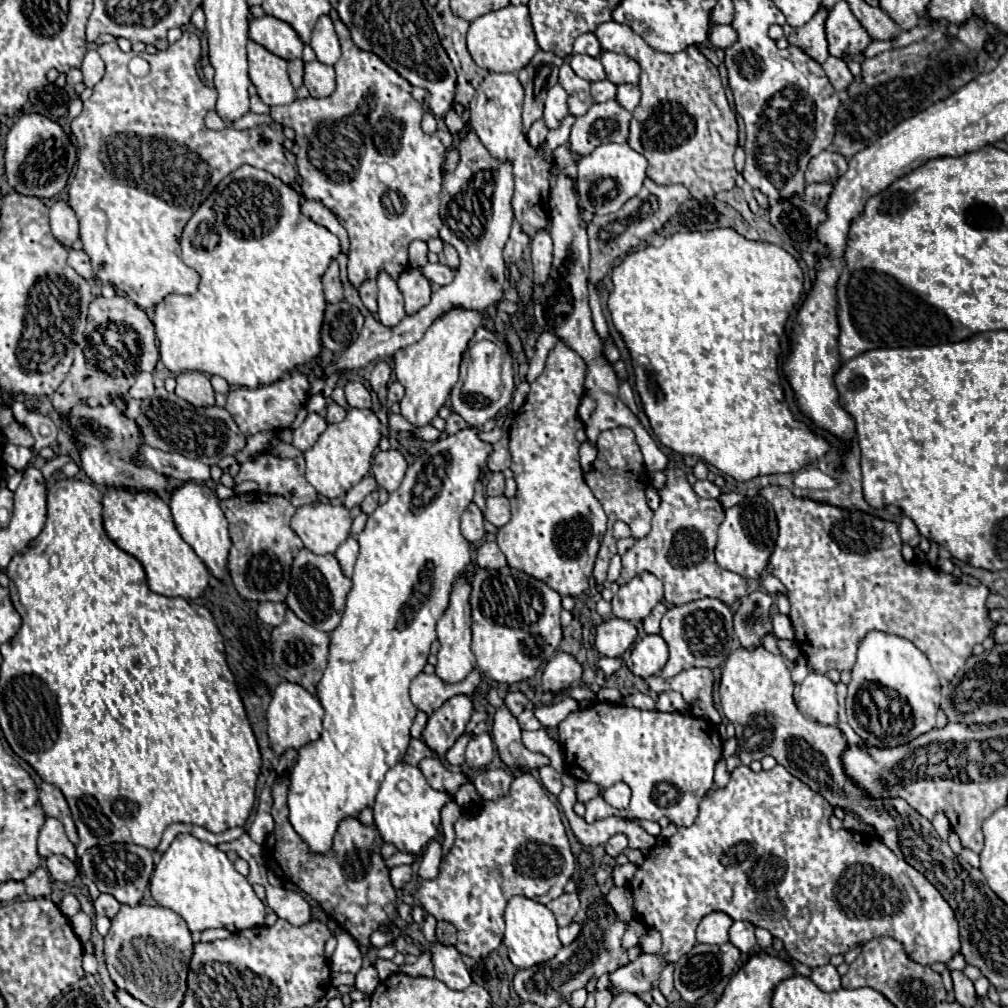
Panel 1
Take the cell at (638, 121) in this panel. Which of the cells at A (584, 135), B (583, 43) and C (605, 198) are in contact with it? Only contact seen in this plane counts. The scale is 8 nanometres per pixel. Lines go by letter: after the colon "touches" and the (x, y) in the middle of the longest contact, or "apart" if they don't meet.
A: touches (629, 126)
B: touches (598, 41)
C: touches (642, 155)

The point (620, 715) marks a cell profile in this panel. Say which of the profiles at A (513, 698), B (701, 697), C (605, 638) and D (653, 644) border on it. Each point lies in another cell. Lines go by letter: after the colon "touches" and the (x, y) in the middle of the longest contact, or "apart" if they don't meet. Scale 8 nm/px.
A: apart
B: touches (711, 721)
C: apart
D: apart

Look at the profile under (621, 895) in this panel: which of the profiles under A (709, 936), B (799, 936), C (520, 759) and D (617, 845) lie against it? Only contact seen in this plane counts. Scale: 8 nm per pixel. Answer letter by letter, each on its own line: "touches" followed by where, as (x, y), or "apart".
A: apart
B: touches (632, 900)
C: apart
D: apart

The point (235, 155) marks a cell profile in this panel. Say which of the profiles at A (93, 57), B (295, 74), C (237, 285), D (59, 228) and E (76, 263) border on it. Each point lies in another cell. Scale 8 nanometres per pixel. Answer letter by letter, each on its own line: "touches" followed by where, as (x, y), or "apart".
A: touches (103, 62)
B: apart
C: touches (196, 210)
D: touches (76, 217)
E: touches (90, 263)

